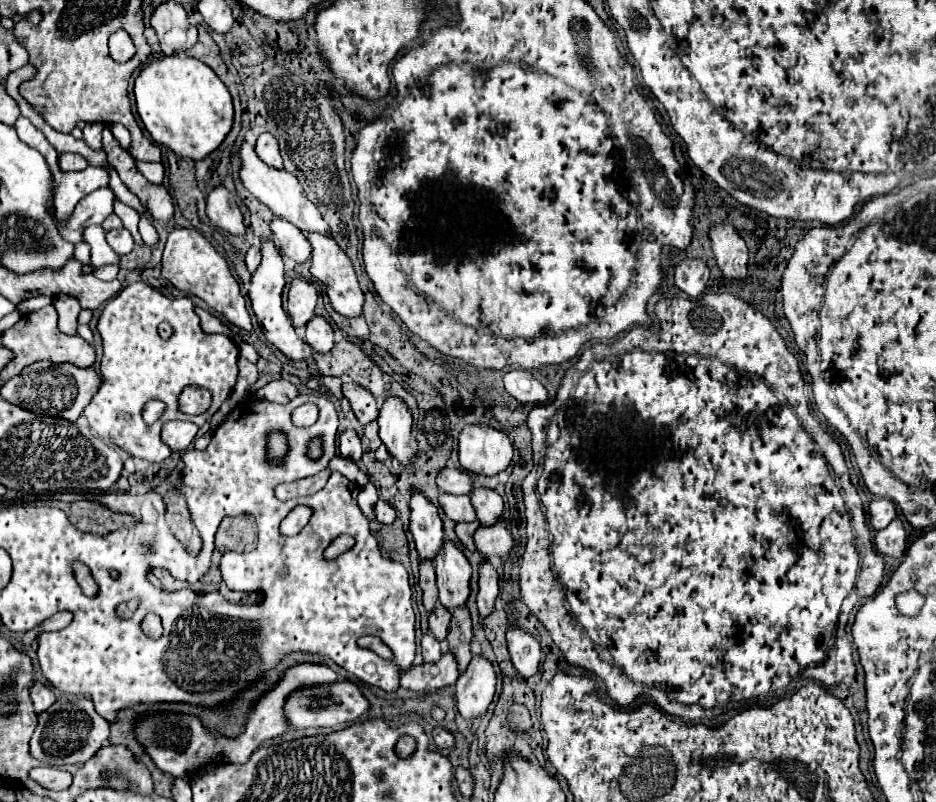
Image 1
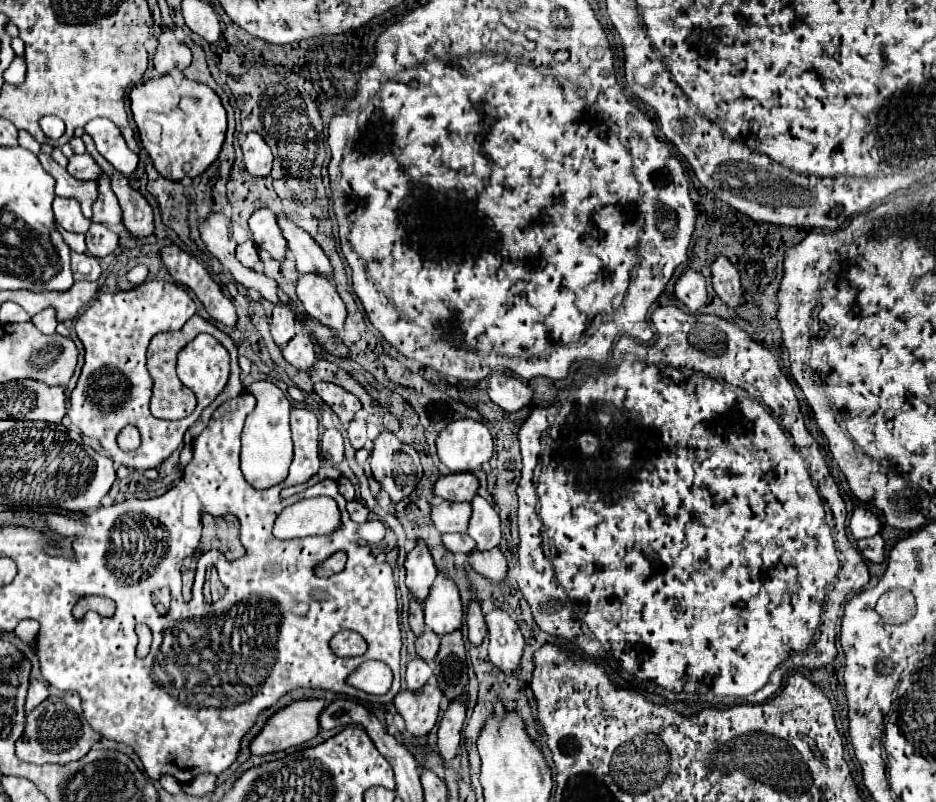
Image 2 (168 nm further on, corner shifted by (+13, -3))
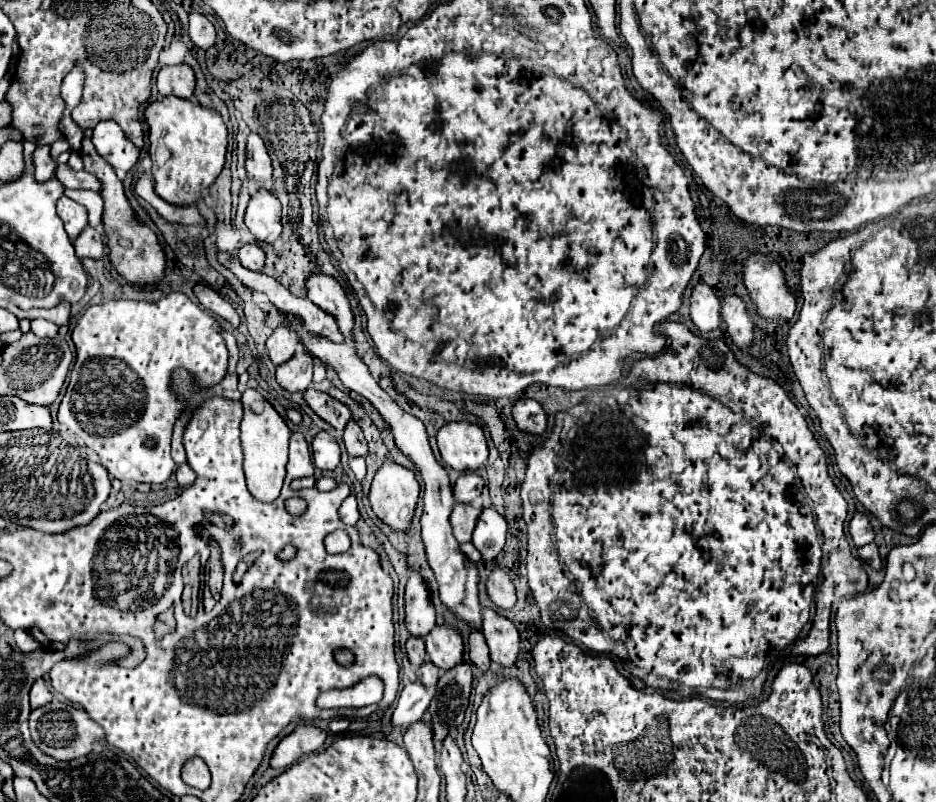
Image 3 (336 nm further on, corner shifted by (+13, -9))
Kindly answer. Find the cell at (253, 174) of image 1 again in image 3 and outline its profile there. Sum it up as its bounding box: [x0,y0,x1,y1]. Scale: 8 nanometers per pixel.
[306,271,354,339]

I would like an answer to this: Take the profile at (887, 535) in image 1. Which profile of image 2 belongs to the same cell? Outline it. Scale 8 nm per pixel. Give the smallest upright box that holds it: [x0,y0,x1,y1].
[858,535,884,563]

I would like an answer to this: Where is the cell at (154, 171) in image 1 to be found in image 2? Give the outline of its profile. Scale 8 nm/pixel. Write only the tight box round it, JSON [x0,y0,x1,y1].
[86,119,138,175]

